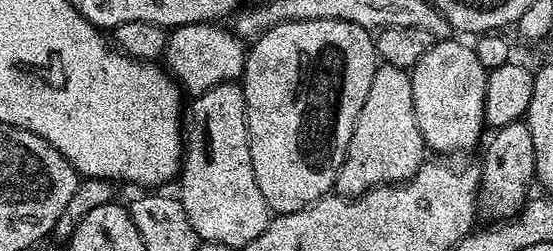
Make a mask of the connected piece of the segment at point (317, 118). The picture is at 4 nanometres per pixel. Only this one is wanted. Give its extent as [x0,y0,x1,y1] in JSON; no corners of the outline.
[242,19,378,214]

